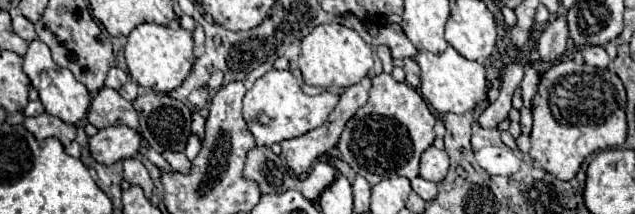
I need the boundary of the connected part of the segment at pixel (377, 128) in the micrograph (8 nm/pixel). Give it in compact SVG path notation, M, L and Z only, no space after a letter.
M383 72L373 78L369 102L347 122L337 146L343 160L371 186L383 178L405 176L413 180L419 176L421 154L435 140L433 124L435 116L427 108L421 94L405 82L395 82Z

